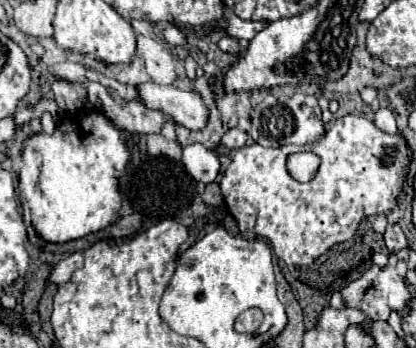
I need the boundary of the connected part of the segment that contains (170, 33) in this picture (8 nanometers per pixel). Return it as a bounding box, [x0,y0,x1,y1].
[164,25,186,45]

